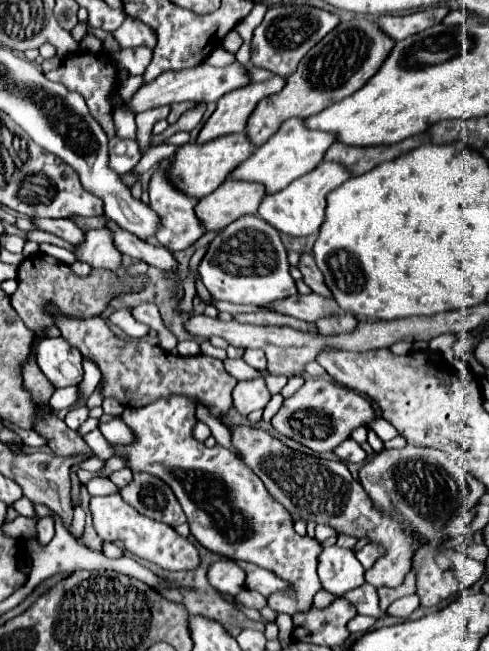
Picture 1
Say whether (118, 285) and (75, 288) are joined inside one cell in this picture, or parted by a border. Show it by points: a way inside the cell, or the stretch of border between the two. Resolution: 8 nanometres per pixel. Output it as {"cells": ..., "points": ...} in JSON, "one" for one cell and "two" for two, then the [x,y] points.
{"cells":"one","points":[[96,288]]}

